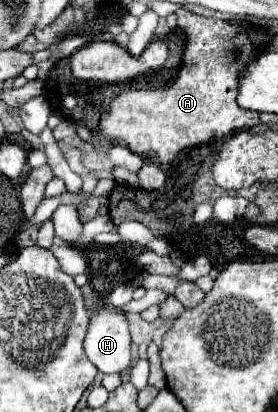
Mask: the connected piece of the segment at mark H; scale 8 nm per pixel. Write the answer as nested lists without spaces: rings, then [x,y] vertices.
[[[100,308],[90,314],[90,330],[84,340],[88,360],[104,374],[124,374],[132,368],[130,334],[126,314],[118,308]]]

